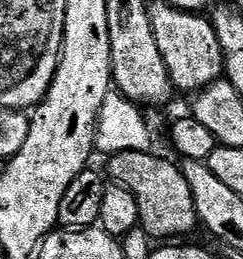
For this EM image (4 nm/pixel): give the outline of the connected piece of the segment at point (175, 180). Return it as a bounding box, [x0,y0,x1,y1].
[107,151,200,239]

